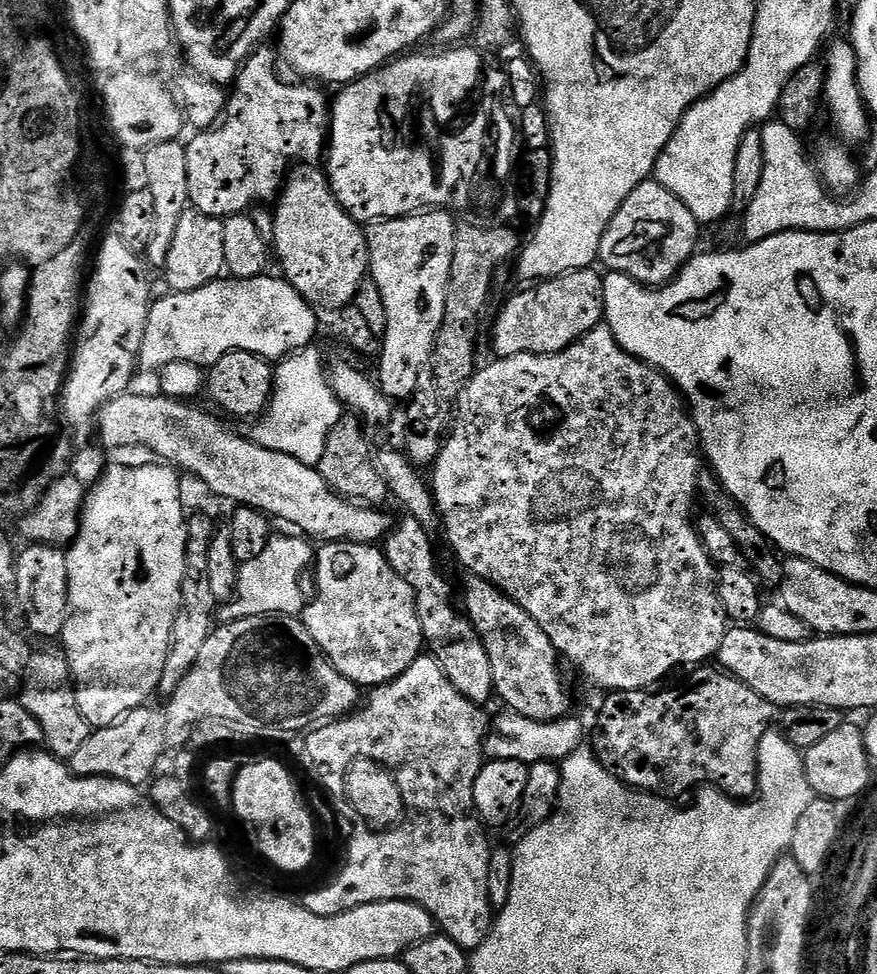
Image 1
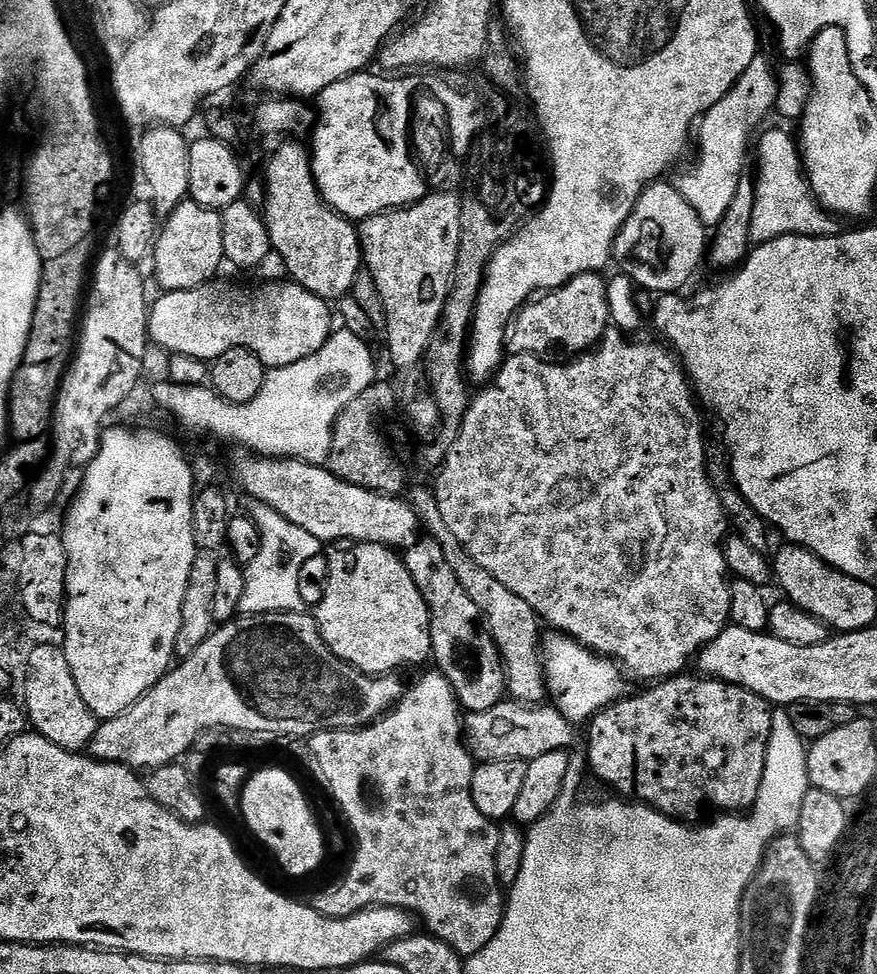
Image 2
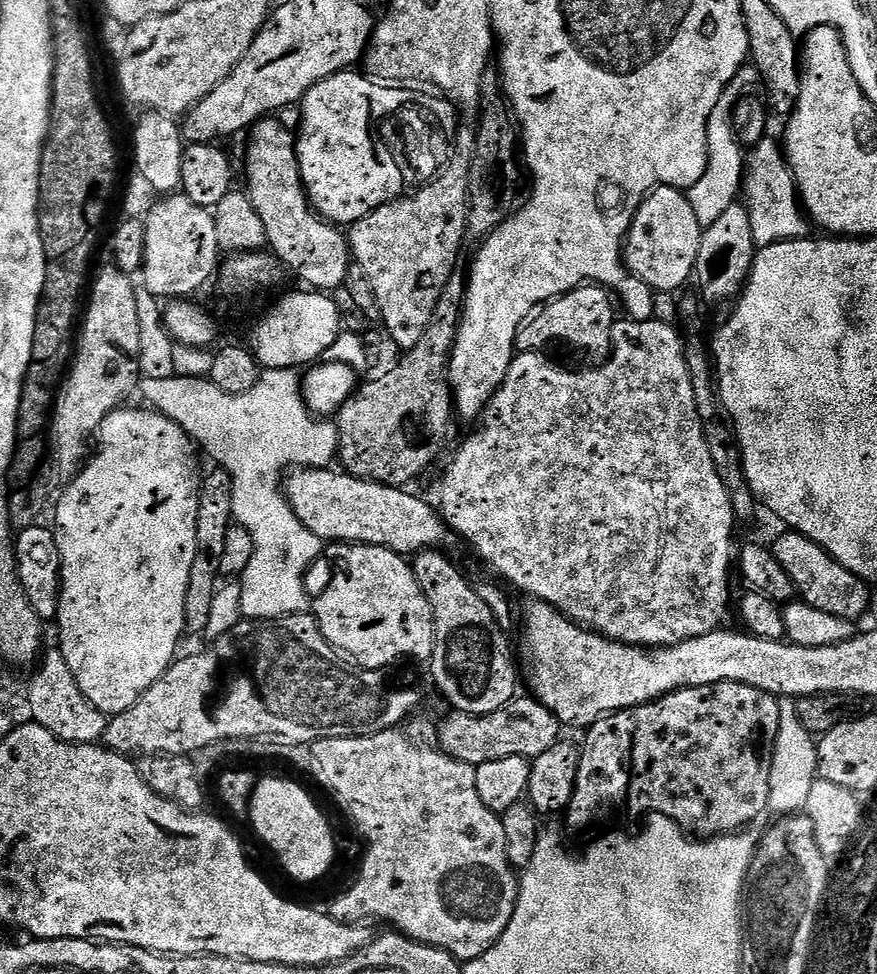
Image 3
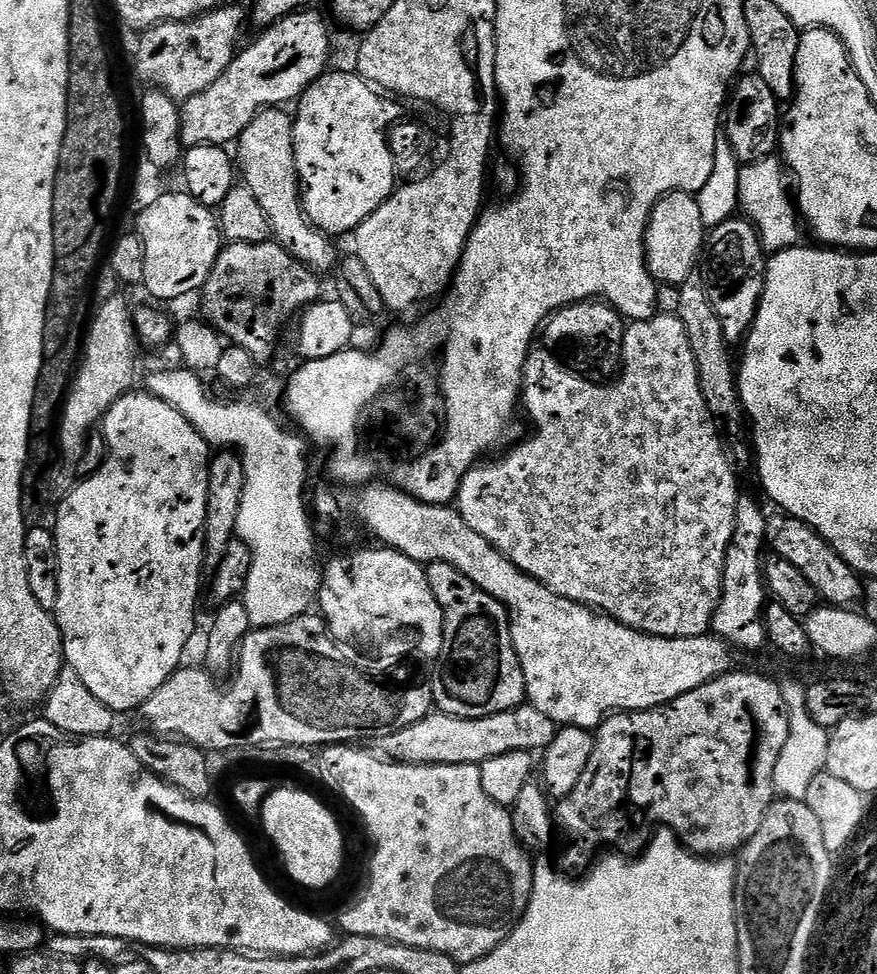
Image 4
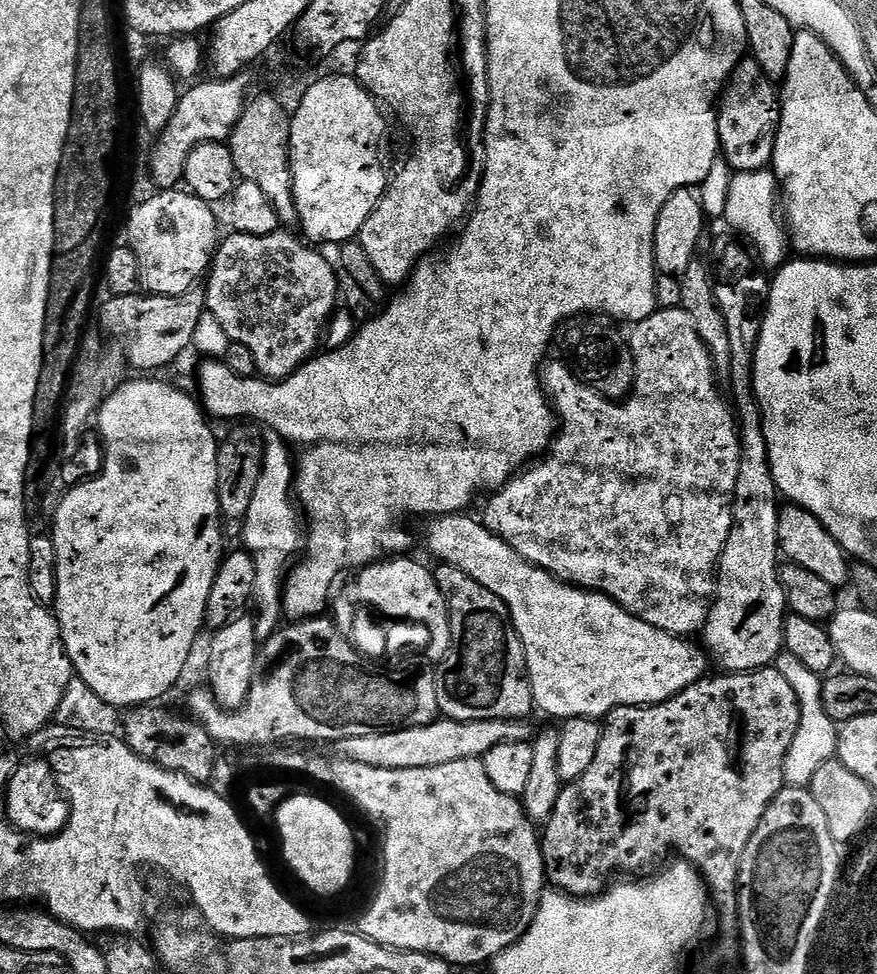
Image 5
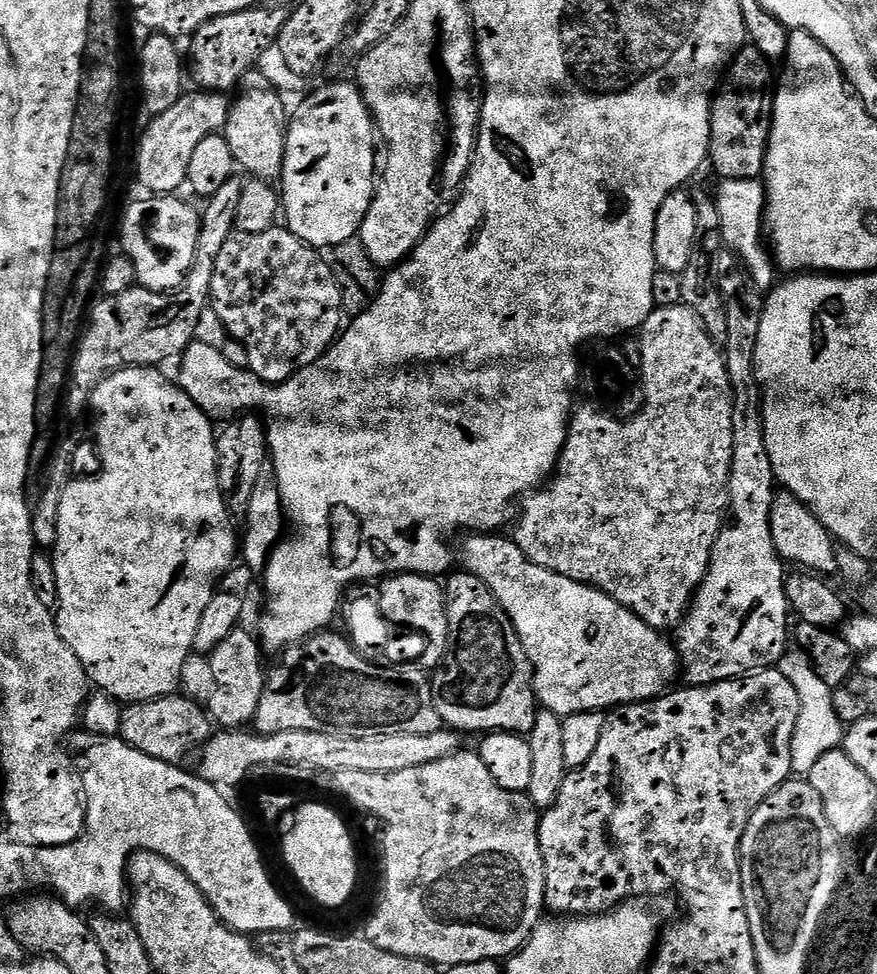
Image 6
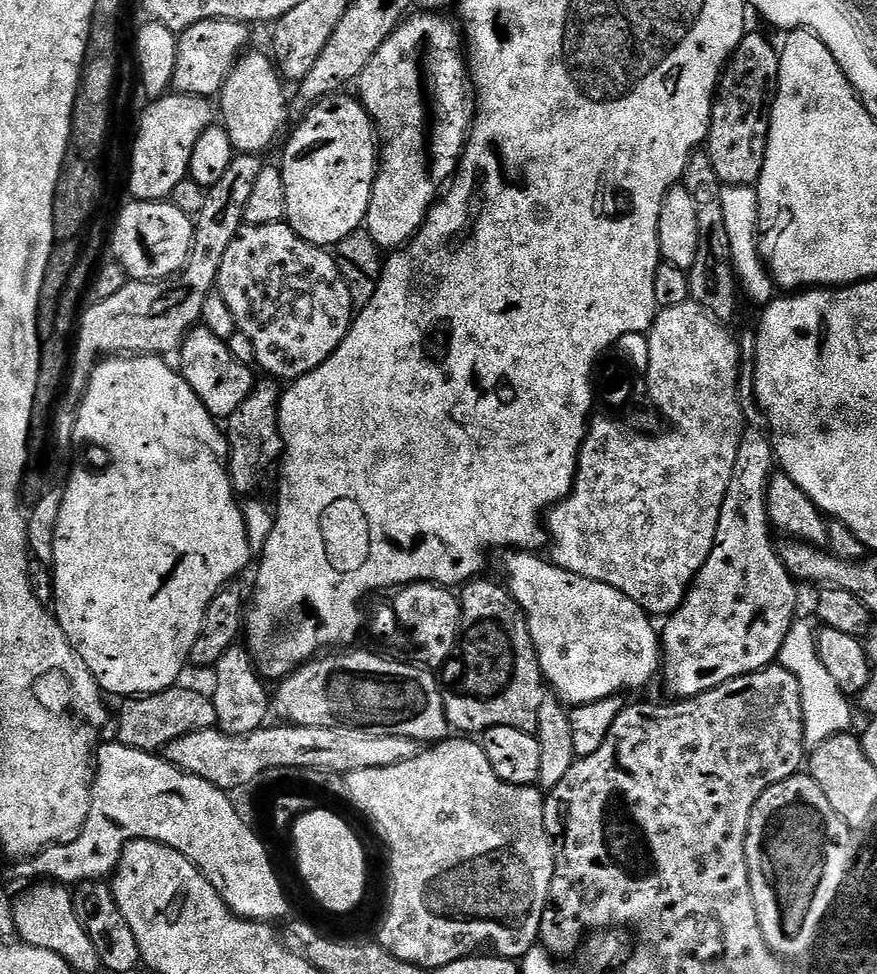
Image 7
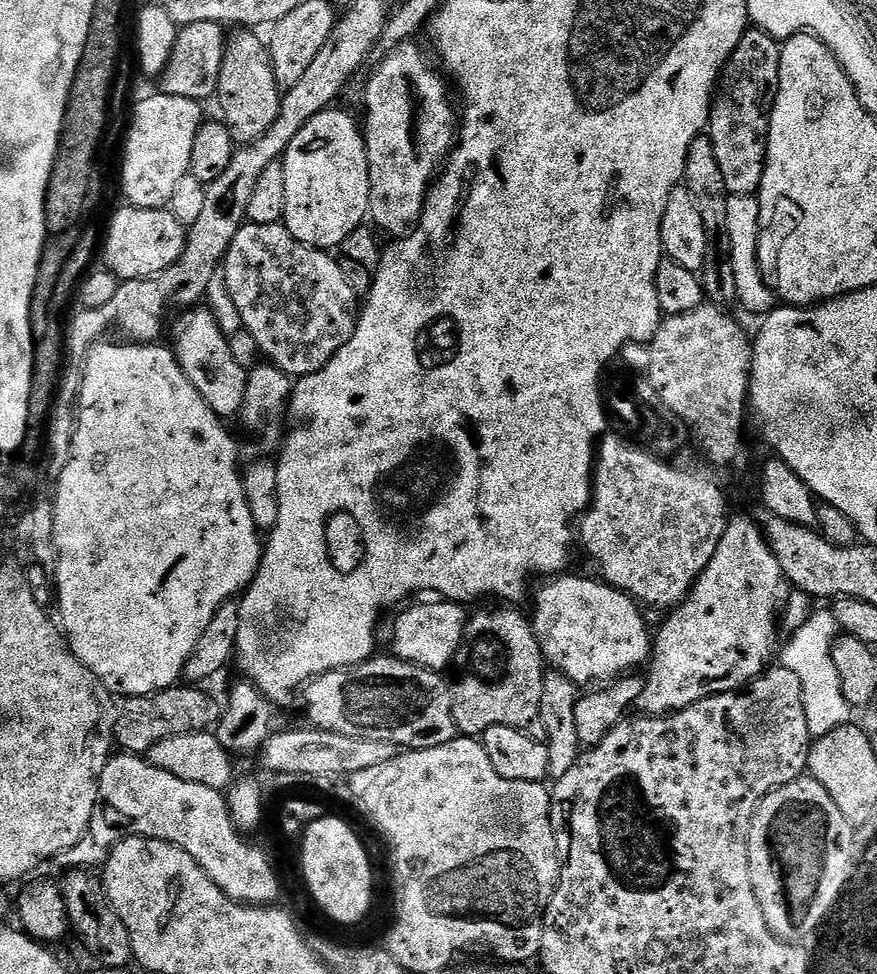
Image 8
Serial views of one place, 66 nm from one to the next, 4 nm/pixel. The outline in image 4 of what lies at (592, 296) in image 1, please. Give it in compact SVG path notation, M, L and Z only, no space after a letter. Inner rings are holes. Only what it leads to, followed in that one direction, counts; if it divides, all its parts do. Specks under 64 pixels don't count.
M597 298L560 308L548 317L542 328L543 347L559 358L578 376L608 382L621 371L624 359L626 321L610 304Z

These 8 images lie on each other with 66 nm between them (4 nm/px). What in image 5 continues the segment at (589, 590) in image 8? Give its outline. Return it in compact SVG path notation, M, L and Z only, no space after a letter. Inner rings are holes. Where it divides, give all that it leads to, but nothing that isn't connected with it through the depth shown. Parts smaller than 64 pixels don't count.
M455 512L449 516L437 516L429 519L427 521L428 529L424 532L424 544L428 547L430 555L437 556L437 561L440 564L453 564L458 570L470 574L470 578L474 578L474 582L486 586L486 590L490 590L508 607L508 612L512 616L512 625L516 627L516 633L522 642L528 681L532 687L532 702L539 711L541 708L548 716L557 716L557 721L560 722L566 720L599 721L601 718L607 717L608 713L615 708L639 708L649 704L661 704L663 700L669 700L671 696L676 696L682 690L689 688L691 684L697 684L700 680L705 679L707 672L704 671L710 668L709 661L699 647L696 649L694 645L688 644L692 642L678 636L671 636L669 632L663 632L646 622L642 622L634 614L627 612L623 606L615 604L603 592L590 592L587 588L577 588L575 584L568 584L564 580L559 580L559 578L550 575L546 570L535 568L534 565L529 564L526 558L522 558L522 554L515 552L507 542L495 536L488 528L485 528L477 517L475 520L474 517L468 515L472 514Z

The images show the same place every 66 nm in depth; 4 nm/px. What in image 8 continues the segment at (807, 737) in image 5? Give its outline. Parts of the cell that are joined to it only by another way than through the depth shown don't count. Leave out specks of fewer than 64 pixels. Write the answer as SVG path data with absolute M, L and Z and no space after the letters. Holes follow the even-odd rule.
M803 594L789 595L786 600L786 607L782 612L782 620L789 624L792 628L800 628L788 641L784 644L784 649L779 649L779 663L786 670L790 670L790 674L795 674L798 682L802 682L802 702L806 710L806 726L808 727L809 737L815 738L830 734L830 730L838 730L841 726L849 723L853 719L854 709L852 705L846 702L846 694L842 694L842 682L838 678L838 672L834 670L832 662L832 644L836 641L838 629L836 620L832 617L831 611L816 612L808 620L808 603L809 597Z

